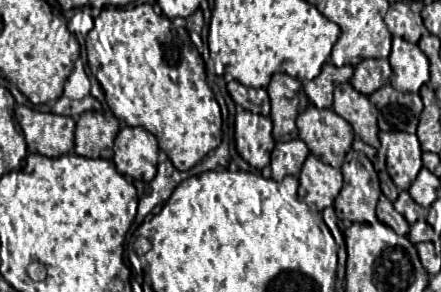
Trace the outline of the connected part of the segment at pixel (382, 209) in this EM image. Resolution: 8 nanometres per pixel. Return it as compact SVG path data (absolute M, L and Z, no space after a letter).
M383 194L380 195L377 203L376 215L381 222L391 227L397 234L409 233L410 224L394 209L393 203Z

